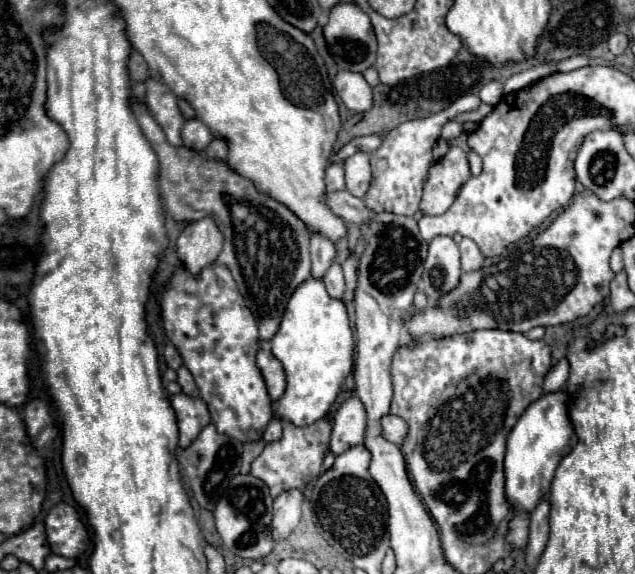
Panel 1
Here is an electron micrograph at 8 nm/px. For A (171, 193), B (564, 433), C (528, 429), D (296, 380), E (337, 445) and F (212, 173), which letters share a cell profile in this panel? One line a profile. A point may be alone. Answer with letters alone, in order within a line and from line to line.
A F
B C
D
E

